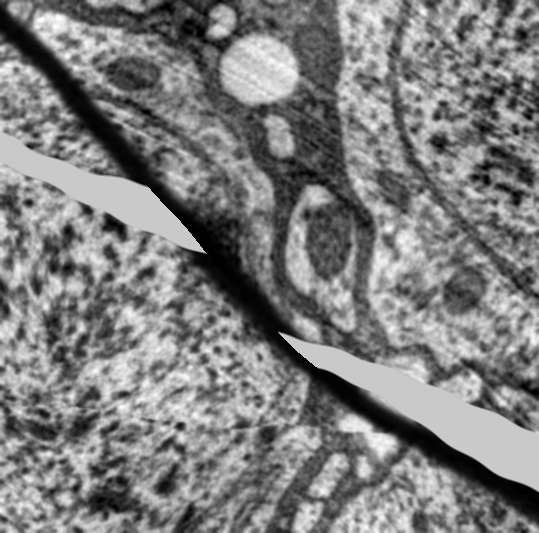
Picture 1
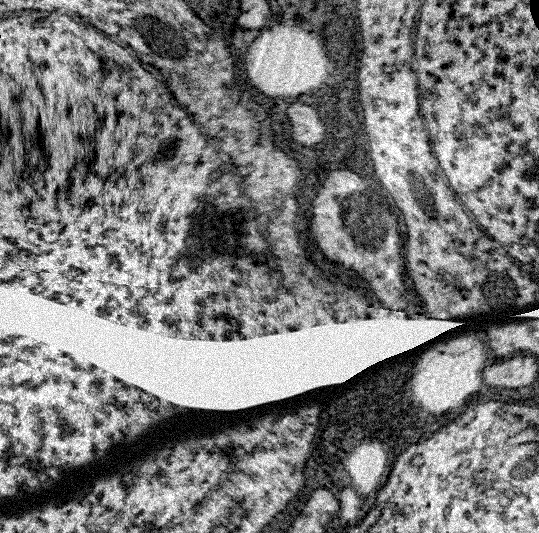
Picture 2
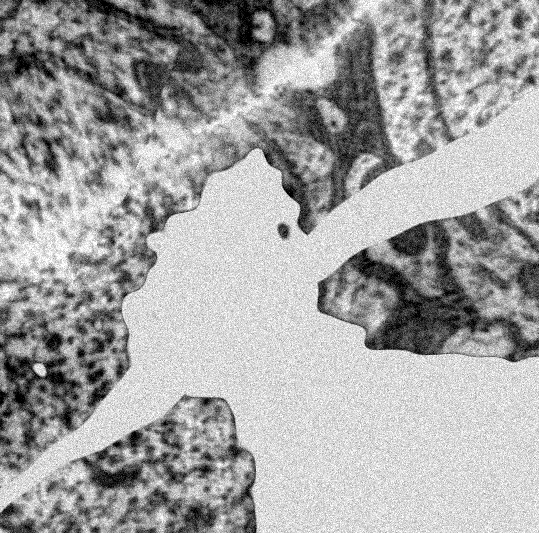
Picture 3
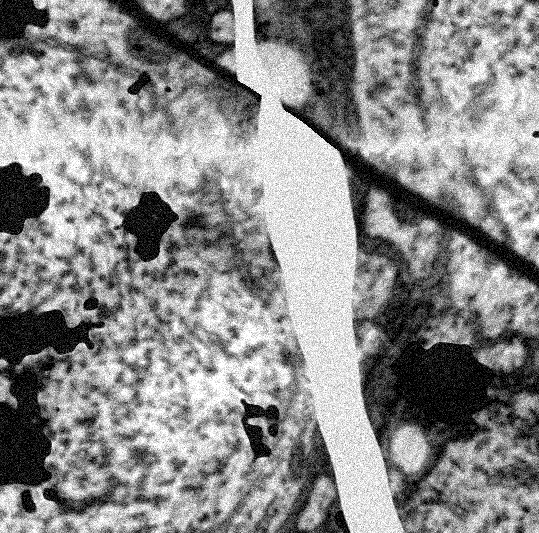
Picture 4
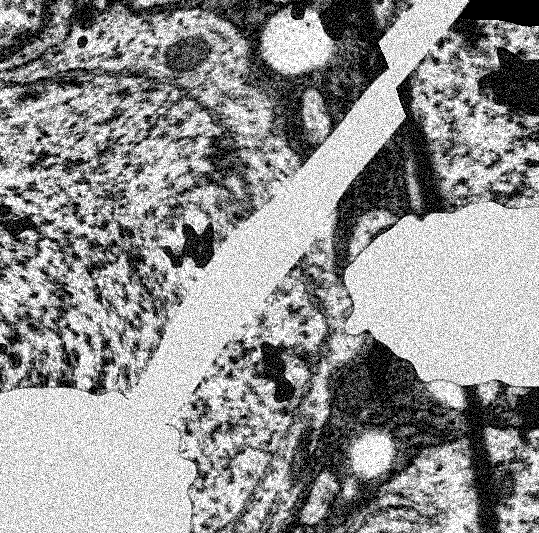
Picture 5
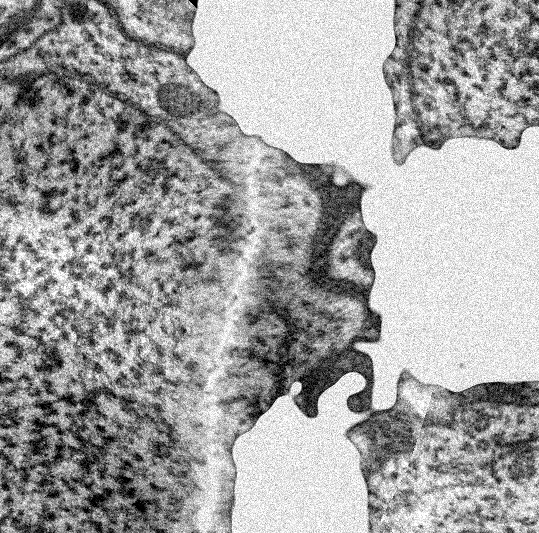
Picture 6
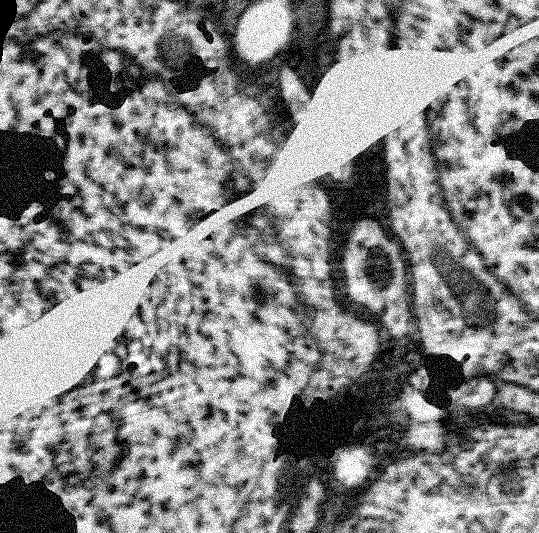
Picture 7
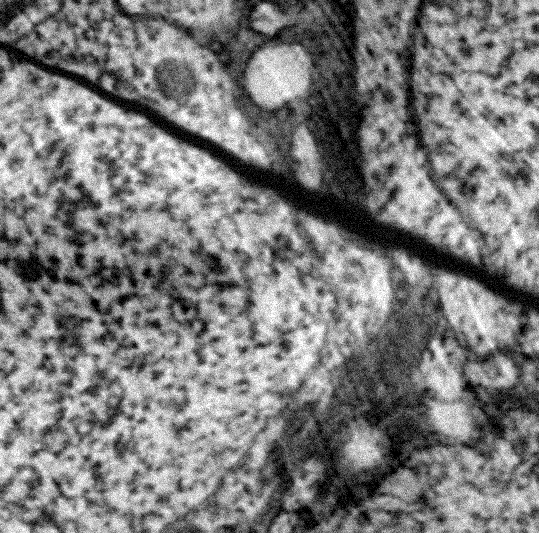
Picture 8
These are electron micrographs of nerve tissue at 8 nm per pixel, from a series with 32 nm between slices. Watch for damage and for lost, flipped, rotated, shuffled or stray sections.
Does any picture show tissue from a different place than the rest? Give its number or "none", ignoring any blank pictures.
none

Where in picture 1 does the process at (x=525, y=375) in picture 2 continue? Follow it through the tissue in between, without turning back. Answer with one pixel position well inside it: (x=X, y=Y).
(x=466, y=387)

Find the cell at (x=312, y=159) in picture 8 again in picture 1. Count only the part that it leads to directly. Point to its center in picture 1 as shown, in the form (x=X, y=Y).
(x=282, y=143)

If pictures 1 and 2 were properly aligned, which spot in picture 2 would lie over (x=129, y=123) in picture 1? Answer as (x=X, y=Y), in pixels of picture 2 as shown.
(x=152, y=98)

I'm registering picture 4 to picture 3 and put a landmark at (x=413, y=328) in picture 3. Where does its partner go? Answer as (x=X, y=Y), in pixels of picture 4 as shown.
(x=401, y=314)

